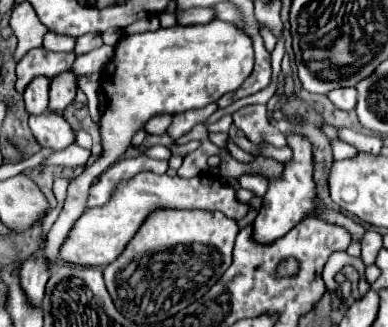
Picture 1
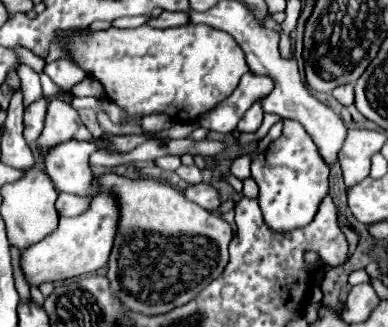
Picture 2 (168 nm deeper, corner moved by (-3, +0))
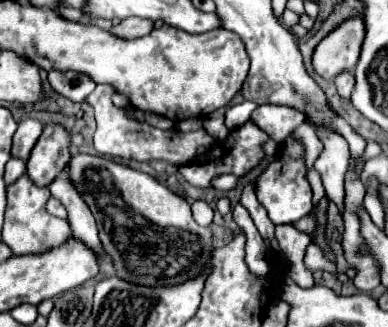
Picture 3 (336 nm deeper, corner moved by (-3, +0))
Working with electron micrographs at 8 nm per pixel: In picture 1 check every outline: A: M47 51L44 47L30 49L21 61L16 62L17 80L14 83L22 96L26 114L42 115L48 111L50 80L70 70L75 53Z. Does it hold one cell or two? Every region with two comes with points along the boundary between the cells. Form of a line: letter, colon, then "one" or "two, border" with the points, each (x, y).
A: two, border (49, 80), (46, 77), (36, 77), (24, 89), (22, 96)

